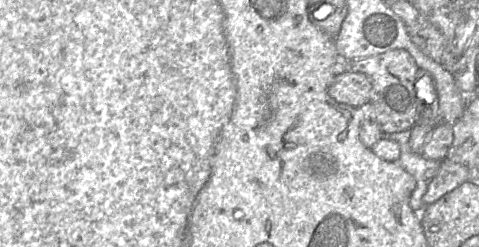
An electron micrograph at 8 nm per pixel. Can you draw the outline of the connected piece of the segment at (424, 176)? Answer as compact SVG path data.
M411 129L399 133L386 134L383 138L394 140L400 145L400 157L397 163L412 174L417 183L411 195L410 206L412 210L421 213L425 207L429 206L423 205L423 197L428 190L429 184L439 172L441 162L427 159L422 154L412 151L409 144Z

